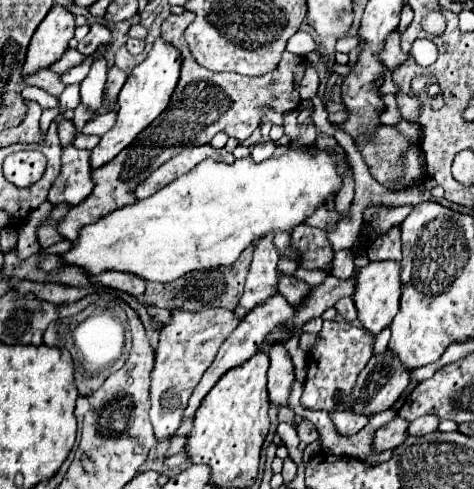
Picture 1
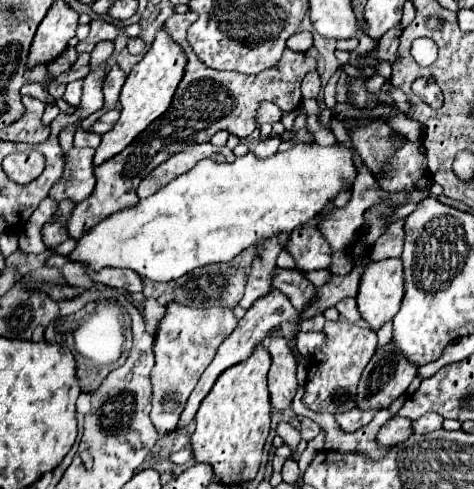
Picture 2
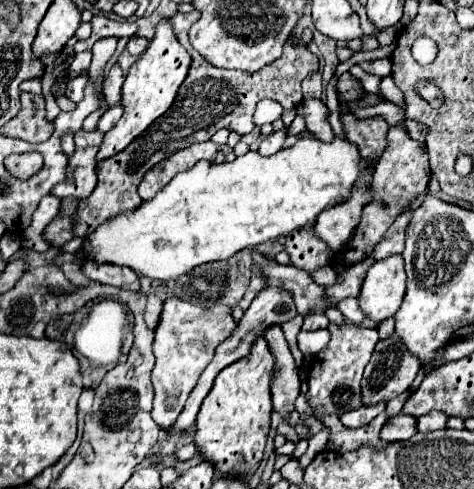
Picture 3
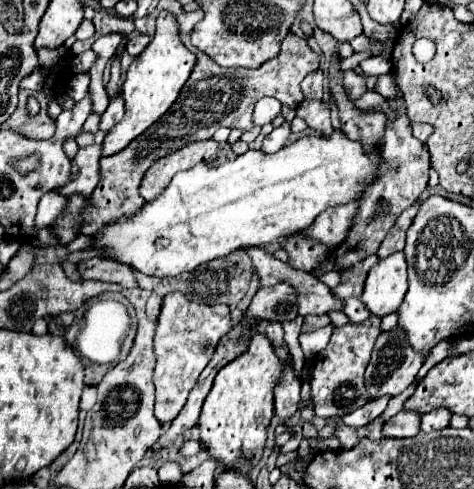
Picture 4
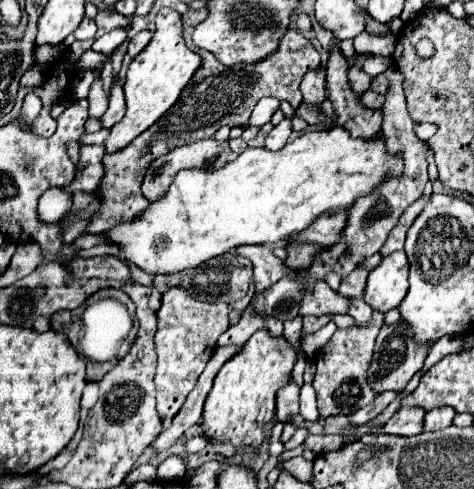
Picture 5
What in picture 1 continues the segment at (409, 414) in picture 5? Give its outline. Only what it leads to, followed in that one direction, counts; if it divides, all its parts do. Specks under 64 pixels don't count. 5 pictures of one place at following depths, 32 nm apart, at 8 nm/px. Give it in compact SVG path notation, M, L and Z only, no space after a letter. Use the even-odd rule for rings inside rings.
M396 416L392 422L378 428L374 442L372 442L372 450L384 452L384 450L394 450L396 446L400 446L408 438L408 434L404 432L406 426L408 426L408 422L400 420L400 416Z

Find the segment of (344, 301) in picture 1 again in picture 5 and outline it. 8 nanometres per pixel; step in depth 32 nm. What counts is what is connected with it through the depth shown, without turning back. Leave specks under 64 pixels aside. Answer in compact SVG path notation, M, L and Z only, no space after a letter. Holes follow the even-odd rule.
M350 298L348 314L356 320L356 324L368 324L372 320L372 308L368 308L362 298Z

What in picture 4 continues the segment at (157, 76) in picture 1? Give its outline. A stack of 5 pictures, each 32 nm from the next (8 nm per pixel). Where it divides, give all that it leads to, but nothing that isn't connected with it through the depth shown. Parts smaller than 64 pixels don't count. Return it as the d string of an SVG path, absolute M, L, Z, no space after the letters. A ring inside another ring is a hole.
M160 12L156 20L156 34L148 48L130 64L124 86L122 86L122 98L124 98L124 118L108 130L104 142L102 142L102 156L112 156L120 150L124 150L140 132L150 128L154 120L158 120L176 100L180 88L188 80L192 68L194 68L194 54L180 42L176 18L168 12Z

